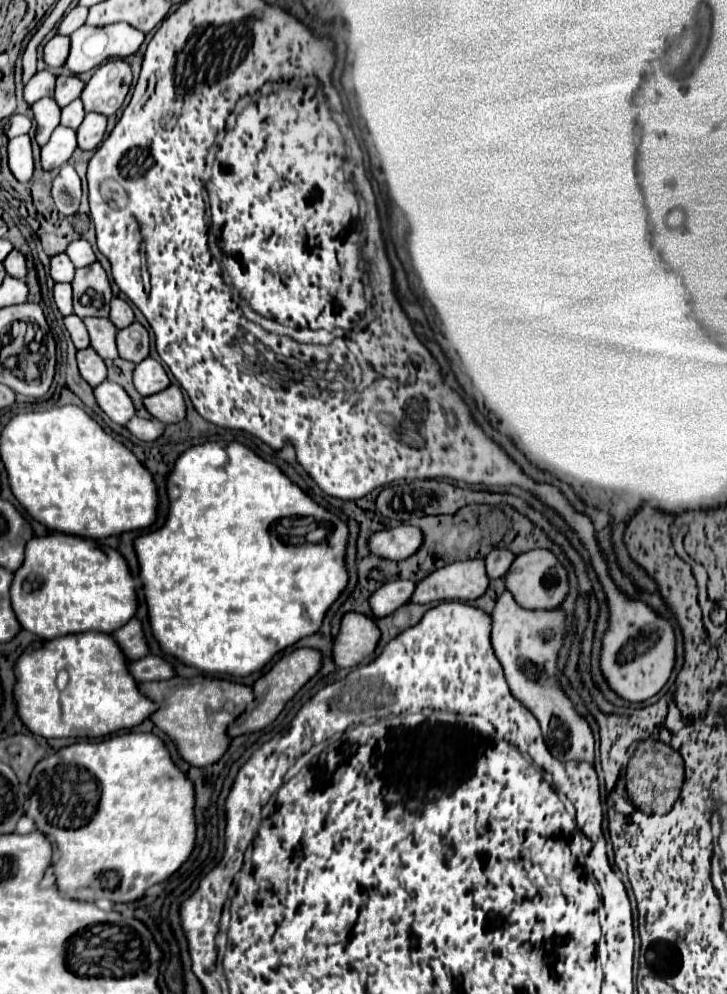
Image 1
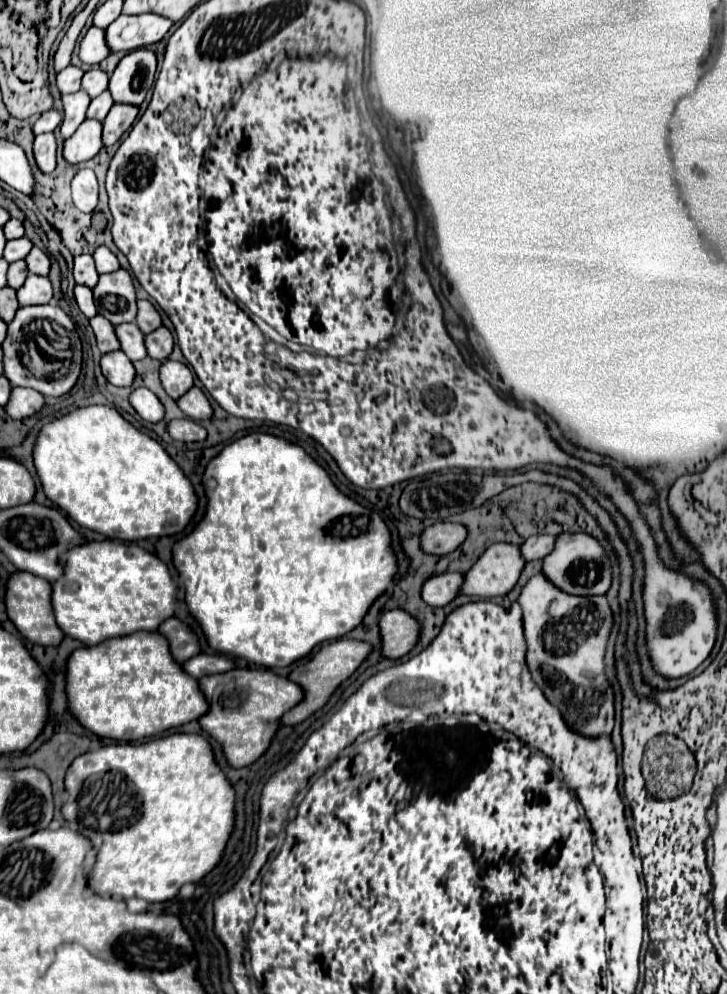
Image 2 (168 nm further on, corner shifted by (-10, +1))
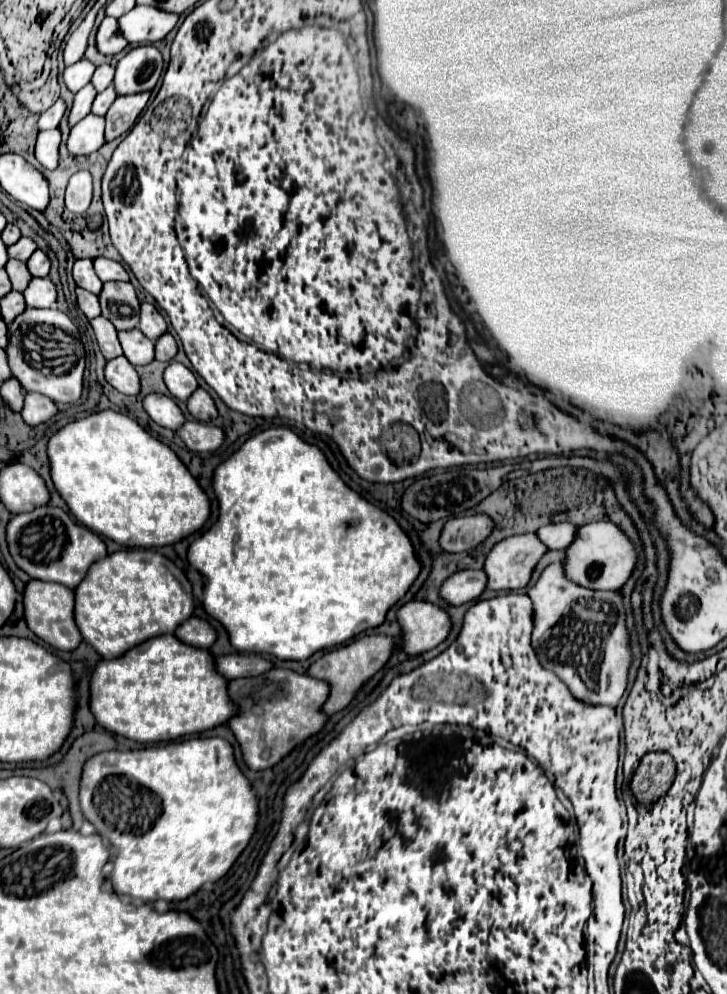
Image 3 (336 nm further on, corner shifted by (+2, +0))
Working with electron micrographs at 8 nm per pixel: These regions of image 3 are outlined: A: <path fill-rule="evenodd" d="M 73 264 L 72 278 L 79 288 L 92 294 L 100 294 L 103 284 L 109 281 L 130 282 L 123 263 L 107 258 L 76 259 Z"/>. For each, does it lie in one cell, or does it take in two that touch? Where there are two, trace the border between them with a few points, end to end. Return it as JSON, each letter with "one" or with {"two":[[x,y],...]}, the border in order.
{"A":{"two":[[93,259],[94,271],[103,283]]}}

